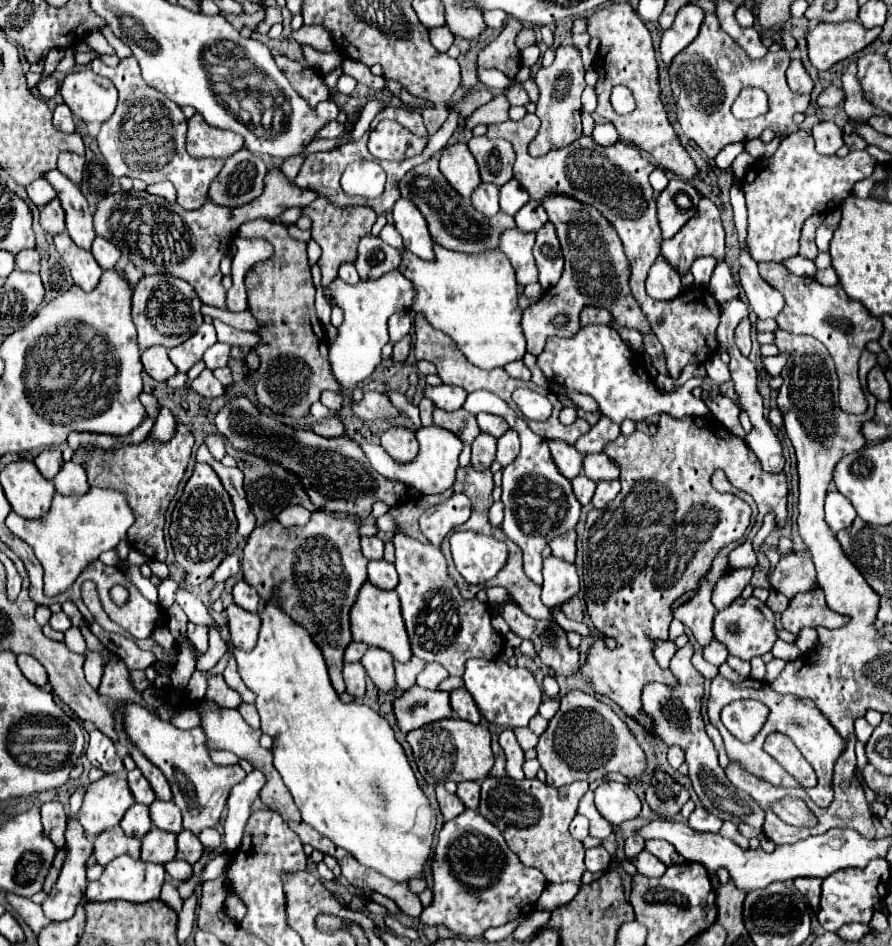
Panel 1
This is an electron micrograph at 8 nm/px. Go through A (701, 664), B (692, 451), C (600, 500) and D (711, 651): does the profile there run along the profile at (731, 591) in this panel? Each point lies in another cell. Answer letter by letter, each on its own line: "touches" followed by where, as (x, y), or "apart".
A: apart
B: touches (740, 568)
C: apart
D: apart

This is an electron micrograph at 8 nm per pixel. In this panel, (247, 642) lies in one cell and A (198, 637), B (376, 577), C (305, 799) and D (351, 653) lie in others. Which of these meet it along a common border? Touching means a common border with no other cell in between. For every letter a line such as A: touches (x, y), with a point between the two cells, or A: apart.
A: apart
B: apart
C: touches (235, 643)
D: apart

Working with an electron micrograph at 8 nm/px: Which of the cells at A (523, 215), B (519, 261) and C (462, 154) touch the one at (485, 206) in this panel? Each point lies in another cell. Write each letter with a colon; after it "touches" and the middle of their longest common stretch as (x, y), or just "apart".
A: apart
B: apart
C: touches (473, 189)

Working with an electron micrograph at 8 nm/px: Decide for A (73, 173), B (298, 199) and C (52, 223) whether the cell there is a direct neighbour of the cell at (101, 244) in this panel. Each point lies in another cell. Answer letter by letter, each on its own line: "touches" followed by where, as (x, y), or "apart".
A: apart
B: touches (111, 242)
C: apart

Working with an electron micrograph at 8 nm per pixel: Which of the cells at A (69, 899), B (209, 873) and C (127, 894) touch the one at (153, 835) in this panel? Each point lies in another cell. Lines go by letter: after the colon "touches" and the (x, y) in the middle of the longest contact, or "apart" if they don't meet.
A: apart
B: apart
C: touches (152, 862)

